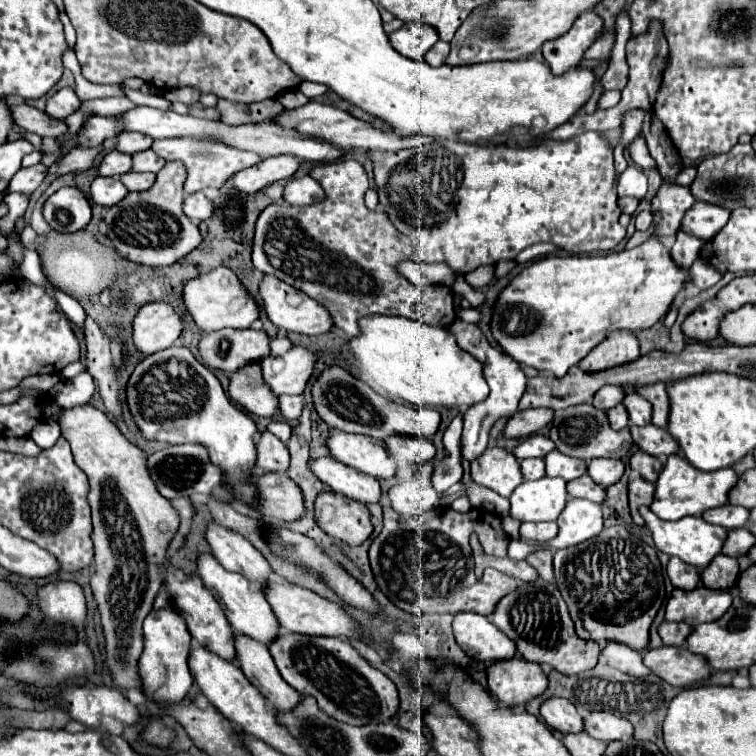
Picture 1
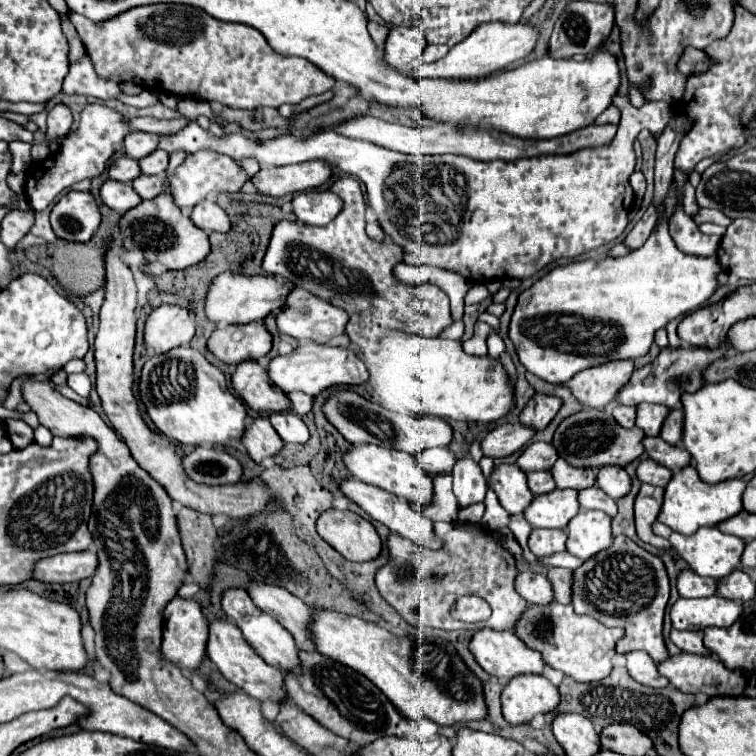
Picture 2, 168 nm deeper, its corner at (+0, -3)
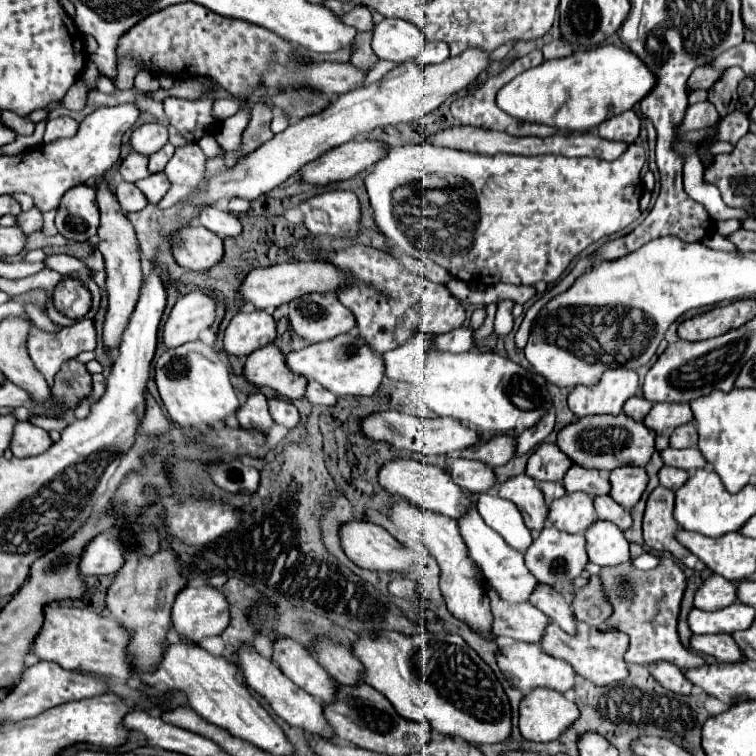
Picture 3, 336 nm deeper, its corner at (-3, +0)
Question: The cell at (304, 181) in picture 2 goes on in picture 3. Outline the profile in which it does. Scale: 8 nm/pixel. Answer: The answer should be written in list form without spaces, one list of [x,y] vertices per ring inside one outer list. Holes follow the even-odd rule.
[[[381,140],[347,142],[335,150],[329,150],[323,158],[303,166],[301,176],[311,184],[329,184],[349,180],[355,174],[371,168],[387,154],[387,146]]]

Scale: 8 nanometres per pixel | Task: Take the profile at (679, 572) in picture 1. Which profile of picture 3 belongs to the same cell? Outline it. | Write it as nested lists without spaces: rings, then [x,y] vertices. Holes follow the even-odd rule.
[[[711,576],[697,592],[695,596],[695,606],[699,606],[699,610],[721,610],[725,606],[731,606],[737,600],[737,588],[721,578],[721,576]]]

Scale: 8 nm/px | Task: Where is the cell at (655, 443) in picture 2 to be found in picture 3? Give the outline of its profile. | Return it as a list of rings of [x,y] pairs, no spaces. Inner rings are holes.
[[[667,448],[667,450],[661,452],[661,458],[667,466],[681,468],[681,470],[687,470],[687,472],[695,472],[695,470],[707,466],[707,460],[703,458],[703,454],[699,454],[697,448],[683,448],[683,450]]]

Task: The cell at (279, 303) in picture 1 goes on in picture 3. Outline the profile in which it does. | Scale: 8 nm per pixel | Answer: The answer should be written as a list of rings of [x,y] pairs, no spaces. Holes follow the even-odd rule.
[[[307,294],[289,302],[291,328],[309,342],[331,340],[355,326],[355,316],[335,294]]]

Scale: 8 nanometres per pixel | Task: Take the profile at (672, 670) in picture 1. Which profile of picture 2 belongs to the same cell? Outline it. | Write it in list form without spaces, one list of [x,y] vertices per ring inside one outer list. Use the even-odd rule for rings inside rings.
[[[680,653],[680,655],[670,655],[666,661],[658,663],[660,675],[664,675],[670,685],[680,689],[682,693],[706,693],[710,697],[716,695],[740,695],[746,681],[742,671],[730,671],[726,669],[720,661],[716,661],[714,655],[690,655],[690,653]]]

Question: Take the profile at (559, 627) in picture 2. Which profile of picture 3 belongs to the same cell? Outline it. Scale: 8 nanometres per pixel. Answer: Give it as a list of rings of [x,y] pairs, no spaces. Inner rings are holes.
[[[577,622],[577,636],[569,636],[559,626],[551,624],[551,626],[547,626],[547,638],[543,638],[541,646],[547,654],[569,662],[581,678],[593,682],[595,686],[609,686],[613,682],[625,680],[629,676],[629,668],[623,660],[627,648],[629,648],[629,638],[625,632],[619,632],[619,630],[601,632],[583,622]]]

